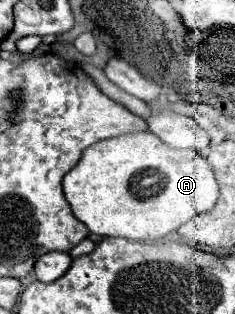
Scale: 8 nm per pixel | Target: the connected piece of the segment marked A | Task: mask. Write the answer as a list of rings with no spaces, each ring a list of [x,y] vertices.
[[[150,131],[110,137],[90,145],[76,167],[62,179],[64,197],[74,217],[82,221],[98,237],[122,237],[130,241],[156,241],[176,231],[188,219],[212,209],[218,199],[218,185],[208,161],[194,149],[172,149]]]

